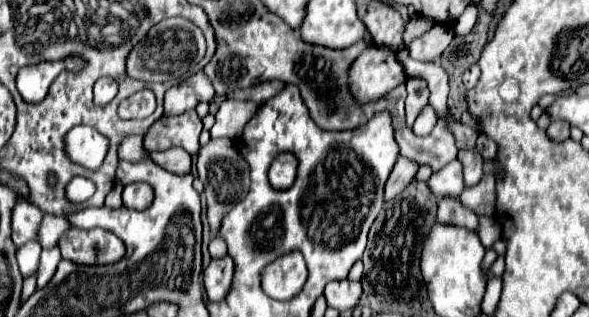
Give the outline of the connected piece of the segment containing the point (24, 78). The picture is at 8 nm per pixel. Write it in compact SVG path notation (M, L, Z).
M71 55L59 61L40 61L36 65L26 65L18 71L16 83L18 91L24 97L24 101L38 103L46 97L50 83L63 71L75 71L79 68L79 62L84 62L77 55Z

